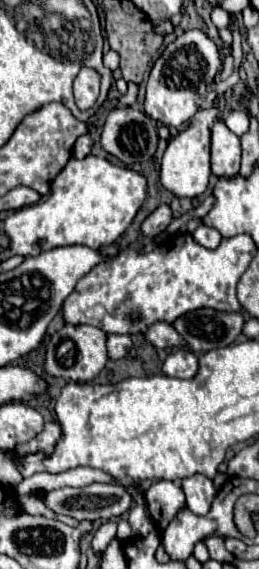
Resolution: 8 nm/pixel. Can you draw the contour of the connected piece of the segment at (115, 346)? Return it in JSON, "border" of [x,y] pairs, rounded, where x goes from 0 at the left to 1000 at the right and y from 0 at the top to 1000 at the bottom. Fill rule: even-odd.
{"border":[[[417,589],[417,627],[471,631],[510,610],[502,589]]]}

